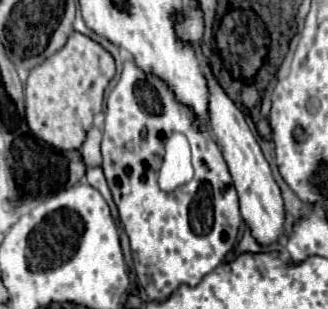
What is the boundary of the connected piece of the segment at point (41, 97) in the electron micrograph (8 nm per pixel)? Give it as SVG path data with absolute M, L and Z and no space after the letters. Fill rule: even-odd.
M73 33L69 41L45 63L31 69L25 83L25 119L29 129L45 143L61 149L81 149L93 117L103 109L103 93L115 77L113 57L93 39Z

